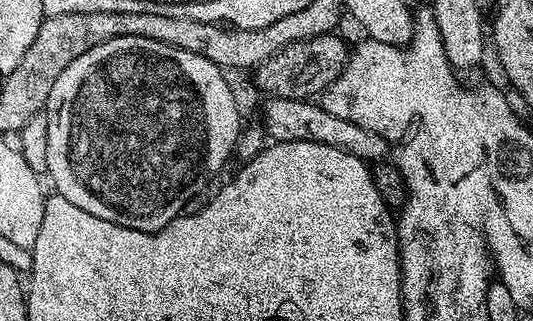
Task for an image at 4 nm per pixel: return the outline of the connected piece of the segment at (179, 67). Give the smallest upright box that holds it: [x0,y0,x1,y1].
[45,36,241,232]

